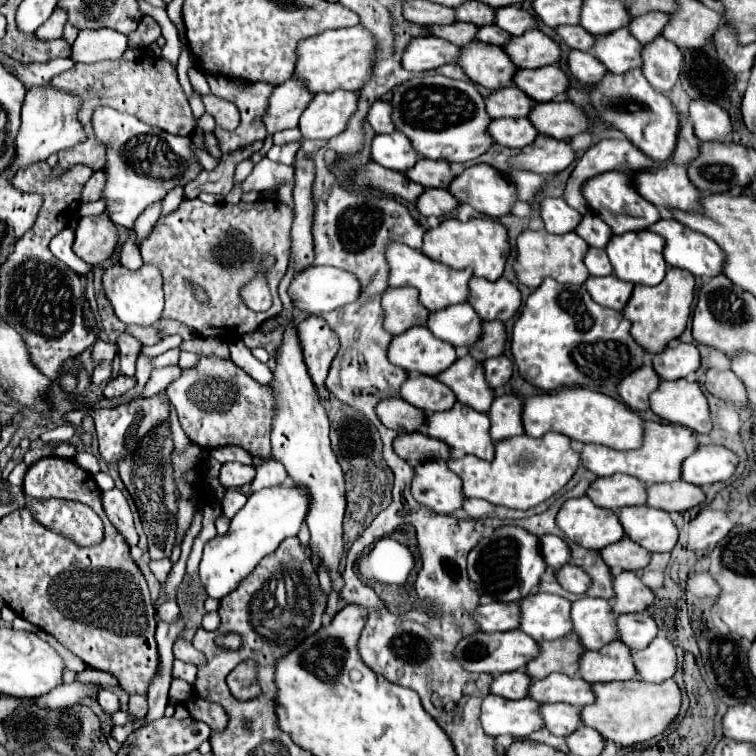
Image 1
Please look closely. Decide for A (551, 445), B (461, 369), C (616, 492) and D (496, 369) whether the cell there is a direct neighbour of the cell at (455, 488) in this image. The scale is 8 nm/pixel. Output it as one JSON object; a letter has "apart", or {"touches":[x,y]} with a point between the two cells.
{"A":{"touches":[458,477]},"B":"apart","C":"apart","D":"apart"}

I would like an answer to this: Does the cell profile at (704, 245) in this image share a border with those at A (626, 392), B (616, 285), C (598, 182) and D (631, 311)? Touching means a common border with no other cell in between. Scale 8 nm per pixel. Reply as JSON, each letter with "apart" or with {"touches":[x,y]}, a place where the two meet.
{"A":"apart","B":"apart","C":{"touches":[654,223]},"D":{"touches":[683,269]}}

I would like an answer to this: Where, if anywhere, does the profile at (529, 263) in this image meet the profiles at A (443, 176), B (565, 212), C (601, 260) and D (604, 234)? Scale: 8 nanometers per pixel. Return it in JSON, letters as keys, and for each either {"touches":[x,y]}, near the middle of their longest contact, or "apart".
{"A":"apart","B":{"touches":[557,234]},"C":{"touches":[584,262]},"D":{"touches":[582,238]}}

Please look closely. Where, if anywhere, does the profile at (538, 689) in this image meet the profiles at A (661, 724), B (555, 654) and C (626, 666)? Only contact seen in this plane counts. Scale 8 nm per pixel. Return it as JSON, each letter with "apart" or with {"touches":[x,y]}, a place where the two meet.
{"A":{"touches":[595,697]},"B":{"touches":[557,672]},"C":{"touches":[584,679]}}

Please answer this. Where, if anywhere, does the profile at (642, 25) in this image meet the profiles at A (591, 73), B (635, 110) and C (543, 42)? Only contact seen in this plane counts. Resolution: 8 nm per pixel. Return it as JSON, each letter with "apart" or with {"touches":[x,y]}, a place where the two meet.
{"A":"apart","B":"apart","C":"apart"}

